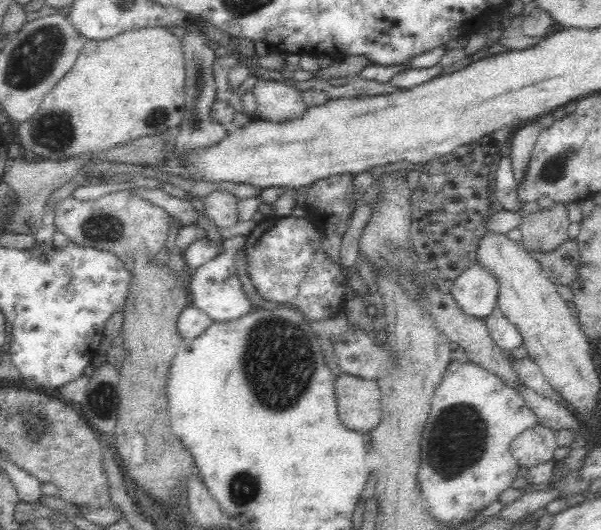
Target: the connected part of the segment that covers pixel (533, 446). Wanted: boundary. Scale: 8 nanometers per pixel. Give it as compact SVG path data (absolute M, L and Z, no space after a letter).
M537 424L511 442L510 452L519 467L528 469L537 464L554 461L557 447L554 432Z

